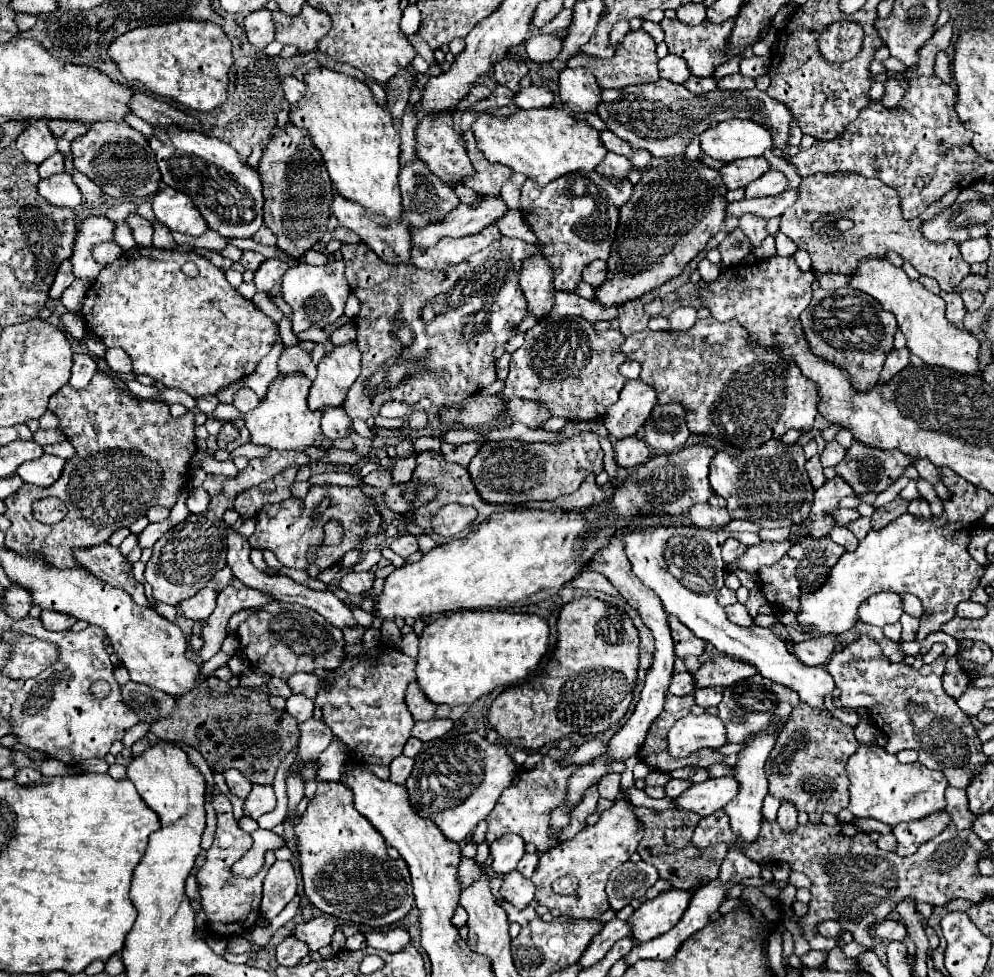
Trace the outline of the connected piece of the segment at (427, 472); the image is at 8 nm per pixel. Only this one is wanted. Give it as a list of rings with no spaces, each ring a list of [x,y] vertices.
[[[423,450],[423,452],[417,452],[415,458],[417,458],[417,466],[415,466],[413,474],[411,474],[411,480],[417,482],[417,484],[433,484],[433,486],[437,488],[437,496],[435,496],[431,502],[427,502],[425,506],[419,506],[419,508],[411,510],[413,522],[415,522],[417,526],[421,526],[421,528],[425,530],[425,534],[433,536],[433,530],[431,530],[431,524],[429,524],[429,522],[431,522],[431,518],[433,518],[445,504],[449,504],[449,502],[457,502],[457,504],[465,504],[465,506],[477,508],[478,515],[474,524],[483,522],[483,520],[485,520],[489,514],[493,514],[493,512],[513,510],[513,506],[489,506],[489,504],[481,502],[481,496],[477,494],[477,490],[475,490],[471,478],[469,478],[467,468],[465,468],[465,466],[459,466],[459,464],[449,464],[449,462],[445,462],[445,460],[441,458],[441,452]]]

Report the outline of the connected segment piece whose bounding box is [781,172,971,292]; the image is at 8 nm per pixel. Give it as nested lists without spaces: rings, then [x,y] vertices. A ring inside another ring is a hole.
[[[813,174],[803,178],[801,196],[793,204],[793,208],[785,210],[781,216],[781,232],[789,236],[797,248],[803,248],[811,254],[812,267],[819,274],[823,272],[841,272],[849,274],[853,266],[857,266],[857,258],[865,258],[865,254],[881,254],[887,250],[895,250],[907,262],[911,262],[919,274],[931,276],[939,282],[943,292],[957,292],[959,282],[971,274],[969,264],[961,258],[959,246],[953,242],[931,242],[923,236],[923,222],[903,220],[901,214],[901,198],[899,194],[875,178],[865,178],[861,174]],[[847,216],[855,222],[855,226],[843,234],[813,232],[811,224],[817,218],[841,218]]]

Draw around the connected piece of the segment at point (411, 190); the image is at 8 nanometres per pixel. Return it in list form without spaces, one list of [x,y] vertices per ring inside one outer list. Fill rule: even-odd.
[[[415,160],[413,164],[407,164],[401,168],[399,174],[399,184],[401,184],[401,196],[403,196],[403,220],[411,228],[423,228],[435,222],[441,222],[451,210],[459,206],[459,198],[453,192],[453,188],[445,186],[443,182],[437,182],[429,170],[425,170],[425,164],[421,160]]]

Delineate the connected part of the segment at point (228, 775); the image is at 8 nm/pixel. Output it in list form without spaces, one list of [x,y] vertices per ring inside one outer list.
[[[225,770],[223,776],[225,776],[225,782],[227,782],[229,790],[231,790],[235,796],[239,796],[239,798],[245,800],[247,794],[249,794],[249,790],[251,790],[251,782],[249,782],[239,770]]]

